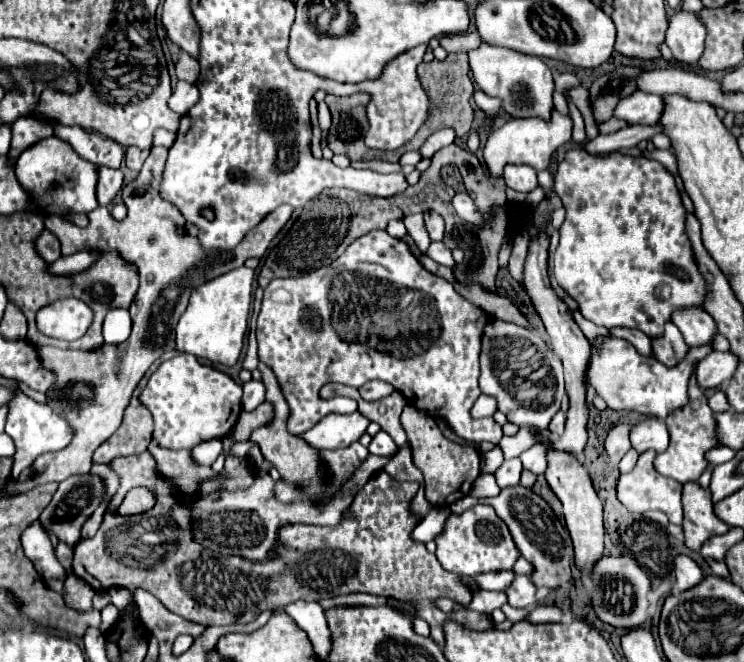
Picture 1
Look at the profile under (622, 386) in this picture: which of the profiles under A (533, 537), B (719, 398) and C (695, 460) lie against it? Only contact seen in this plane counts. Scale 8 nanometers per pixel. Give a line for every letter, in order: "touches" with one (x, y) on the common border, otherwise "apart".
A: apart
B: apart
C: touches (684, 404)

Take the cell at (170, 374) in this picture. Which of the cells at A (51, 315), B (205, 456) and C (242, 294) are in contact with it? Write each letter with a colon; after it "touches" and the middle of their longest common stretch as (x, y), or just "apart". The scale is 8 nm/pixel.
A: apart
B: touches (205, 441)
C: touches (197, 357)

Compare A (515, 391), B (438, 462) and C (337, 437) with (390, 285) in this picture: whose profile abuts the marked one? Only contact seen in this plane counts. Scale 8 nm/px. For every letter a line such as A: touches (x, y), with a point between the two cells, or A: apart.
A: touches (479, 355)
B: touches (422, 410)
C: touches (317, 422)

